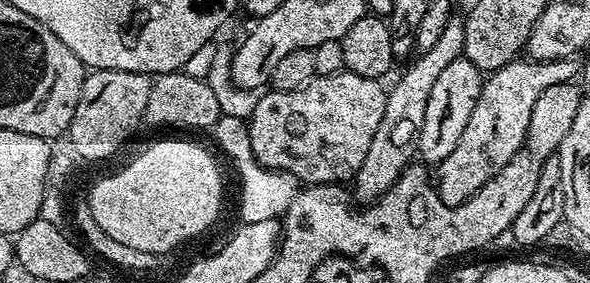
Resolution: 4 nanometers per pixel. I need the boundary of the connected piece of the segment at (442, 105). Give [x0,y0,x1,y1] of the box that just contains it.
[417,56,482,163]

